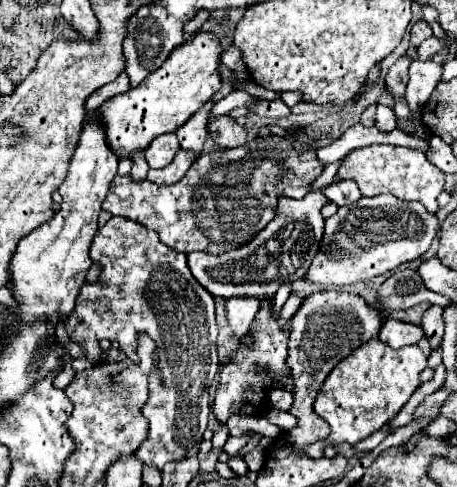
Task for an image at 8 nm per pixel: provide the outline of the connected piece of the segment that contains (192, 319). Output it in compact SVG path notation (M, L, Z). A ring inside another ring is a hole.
M110 218L96 234L90 258L100 264L102 272L98 276L98 282L84 284L80 290L80 296L76 298L76 306L70 312L70 316L64 318L68 338L72 342L78 342L87 351L87 359L92 363L100 360L101 349L98 343L100 338L106 340L118 340L122 352L138 362L138 336L146 334L156 342L154 352L154 368L148 376L150 396L146 404L142 406L142 414L150 424L148 438L142 442L142 448L138 448L136 458L140 458L144 464L154 464L162 468L166 462L174 462L180 458L196 456L198 446L202 442L206 424L208 424L208 388L218 372L218 354L216 354L216 320L214 320L214 296L206 292L192 276L186 254L174 252L174 248L166 248L158 240L158 234L142 228L142 224L126 218Z

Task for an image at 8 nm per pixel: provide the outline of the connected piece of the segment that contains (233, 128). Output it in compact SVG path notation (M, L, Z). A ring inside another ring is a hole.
M222 116L210 122L208 132L210 132L210 138L216 142L216 146L220 148L236 148L246 142L246 128L236 124L228 116Z

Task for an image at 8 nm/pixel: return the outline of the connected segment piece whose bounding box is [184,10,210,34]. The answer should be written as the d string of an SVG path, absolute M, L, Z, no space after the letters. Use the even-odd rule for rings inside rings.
M200 10L200 12L184 26L184 32L186 32L186 34L196 34L208 18L210 18L210 12L208 12L208 10Z

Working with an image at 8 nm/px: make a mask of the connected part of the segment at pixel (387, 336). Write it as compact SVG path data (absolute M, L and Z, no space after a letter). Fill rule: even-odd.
M386 318L384 326L380 330L380 340L396 350L410 346L410 344L416 344L422 336L424 336L424 330L418 324L400 322L396 318Z

